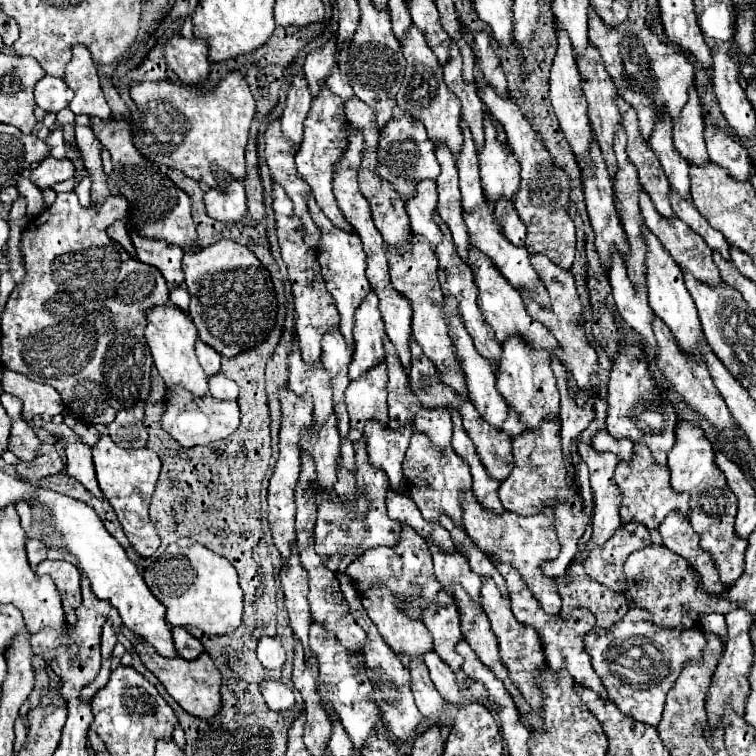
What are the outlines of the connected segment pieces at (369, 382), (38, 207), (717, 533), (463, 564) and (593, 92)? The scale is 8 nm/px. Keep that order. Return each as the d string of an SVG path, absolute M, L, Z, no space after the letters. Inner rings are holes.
M381 361L381 365L369 369L359 379L349 383L345 391L345 403L351 417L351 431L349 431L351 441L357 441L363 437L363 427L371 419L377 419L379 423L387 425L385 397L387 397L385 361Z
M19 177L17 179L17 189L19 189L19 195L23 195L27 199L27 217L35 219L43 211L41 189L37 189L37 185L31 183L29 177Z
M679 419L675 425L677 441L673 449L669 451L669 469L671 469L671 487L675 491L687 491L689 497L689 521L693 529L701 537L701 547L713 555L713 561L717 563L721 581L731 587L737 577L743 573L745 565L745 549L747 541L737 537L733 523L737 513L737 497L729 493L725 475L717 469L715 463L715 451L711 441L705 437L703 429L697 423Z
M431 541L429 549L433 553L433 561L435 561L435 575L441 581L441 585L445 585L447 593L451 593L453 583L463 585L463 589L473 597L473 601L479 603L479 589L481 589L481 577L477 573L471 571L467 557L461 551L453 551L453 553L443 553L437 545L433 545Z
M587 45L587 51L583 57L577 59L577 65L579 65L579 73L581 73L581 81L583 81L583 93L587 97L587 105L589 105L589 121L591 121L591 127L593 127L593 135L595 139L599 141L601 145L601 151L603 151L603 157L605 157L605 163L607 163L607 169L611 175L615 175L615 153L613 153L613 139L615 139L615 127L619 125L621 121L621 115L617 113L617 105L613 101L615 97L615 85L609 77L609 73L605 71L605 65L601 61L601 55L597 51L595 45Z

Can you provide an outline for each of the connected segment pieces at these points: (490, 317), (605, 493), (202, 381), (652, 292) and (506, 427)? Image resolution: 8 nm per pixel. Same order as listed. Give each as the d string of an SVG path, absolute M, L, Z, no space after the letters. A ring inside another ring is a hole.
M471 247L467 263L471 265L473 275L475 275L475 283L479 287L479 309L485 315L487 323L493 327L499 343L503 343L509 335L517 333L517 335L523 335L529 341L531 349L547 349L551 353L551 357L557 357L555 355L557 343L553 341L553 337L547 333L547 329L539 321L533 321L529 317L521 295L517 293L517 289L513 285L509 285L509 281L505 281L505 277L501 277L501 273L497 273L493 261L489 261L489 257L485 257L485 253L481 253L479 249Z
M579 441L579 455L589 467L591 473L591 491L593 491L593 517L591 517L591 529L593 535L587 543L587 549L597 547L599 543L605 543L621 525L619 519L619 505L621 505L621 493L613 479L617 457L613 453L599 453L591 445Z
M157 305L147 309L147 329L145 329L145 341L151 349L155 367L159 369L159 375L163 377L165 385L183 385L195 395L205 395L207 389L207 375L203 373L197 355L195 355L195 341L197 341L197 329L191 321L191 317L173 305Z
M641 229L643 239L647 243L647 255L645 255L645 275L647 275L647 293L649 293L649 305L655 311L657 317L661 317L667 327L673 331L673 335L677 337L677 343L691 353L693 357L697 357L699 361L703 361L701 351L697 341L701 339L701 321L697 317L697 309L693 305L693 299L683 283L683 273L681 267L673 261L673 257L669 257L669 253L665 253L661 241L657 241L657 237L653 237L653 233L649 233L649 229Z
M509 407L509 417L505 419L505 423L503 423L503 431L507 431L511 437L515 437L515 435L519 435L521 431L525 431L523 429L523 423L519 421L519 416L511 407Z

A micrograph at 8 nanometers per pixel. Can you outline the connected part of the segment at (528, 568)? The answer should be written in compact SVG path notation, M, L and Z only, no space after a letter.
M471 489L461 493L461 509L463 509L463 527L469 533L469 537L479 545L479 549L485 551L487 555L495 555L499 561L513 565L521 573L529 589L533 591L535 599L543 605L543 609L551 615L557 615L561 611L561 597L555 585L551 583L551 579L541 573L541 565L547 561L553 561L561 549L555 527L553 527L553 509L545 507L541 513L529 515L529 517L521 517L509 511L503 511L501 515L497 515L493 511L489 513L489 509L485 509L477 501Z

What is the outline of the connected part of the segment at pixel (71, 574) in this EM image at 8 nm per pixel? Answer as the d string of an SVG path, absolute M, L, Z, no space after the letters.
M43 561L35 567L37 575L49 575L55 581L55 587L61 595L63 609L65 609L65 621L69 625L77 623L75 609L81 605L81 587L79 587L79 569L69 561Z

